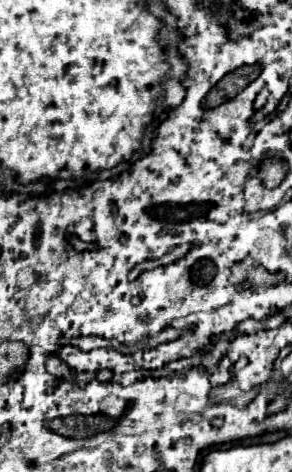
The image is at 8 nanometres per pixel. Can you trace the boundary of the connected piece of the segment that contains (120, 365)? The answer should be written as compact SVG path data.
M94 349L89 352L82 352L79 350L79 359L65 359L63 362L71 364L76 367L76 371L93 371L94 373L109 369L113 374L121 374L133 369L133 365L126 363L126 354L116 352L112 349Z

